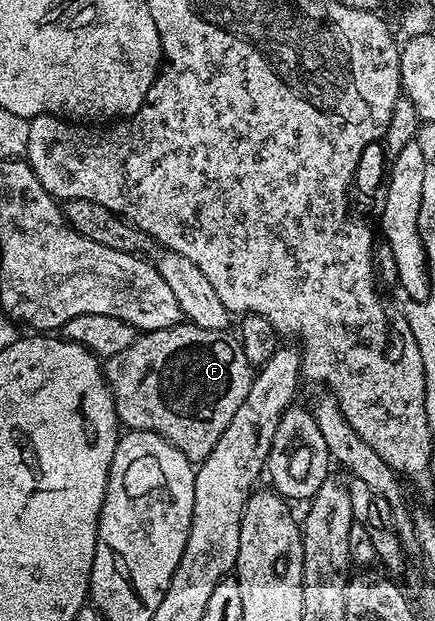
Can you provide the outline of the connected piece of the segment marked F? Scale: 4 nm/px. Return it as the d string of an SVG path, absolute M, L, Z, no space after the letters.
M180 324L164 330L148 330L140 333L135 342L129 344L129 348L125 348L125 352L117 352L117 356L106 359L105 377L107 389L111 391L115 401L115 411L119 421L127 430L144 430L145 432L160 434L166 442L172 442L192 464L198 464L203 461L205 456L209 456L209 452L213 452L213 444L217 444L217 440L221 440L221 432L225 432L225 428L229 428L229 420L233 420L237 408L241 408L241 400L245 400L245 396L249 396L253 367L248 362L243 346L234 333L227 330L206 330L190 324Z

